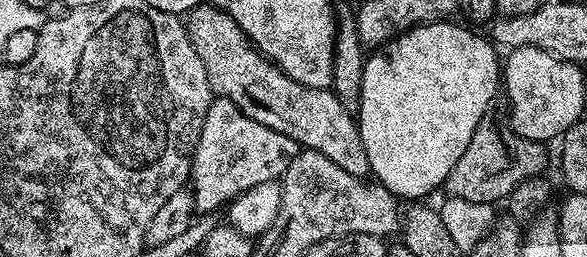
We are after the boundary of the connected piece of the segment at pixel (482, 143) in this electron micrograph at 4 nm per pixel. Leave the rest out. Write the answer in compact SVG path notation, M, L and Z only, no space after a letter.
M488 117L479 122L479 127L473 133L473 141L465 148L465 153L457 157L457 165L449 173L445 184L445 191L452 199L465 201L481 201L492 205L506 200L507 194L521 181L530 175L538 175L547 163L544 144L530 141L515 141L512 145L505 136L499 135L499 127Z

